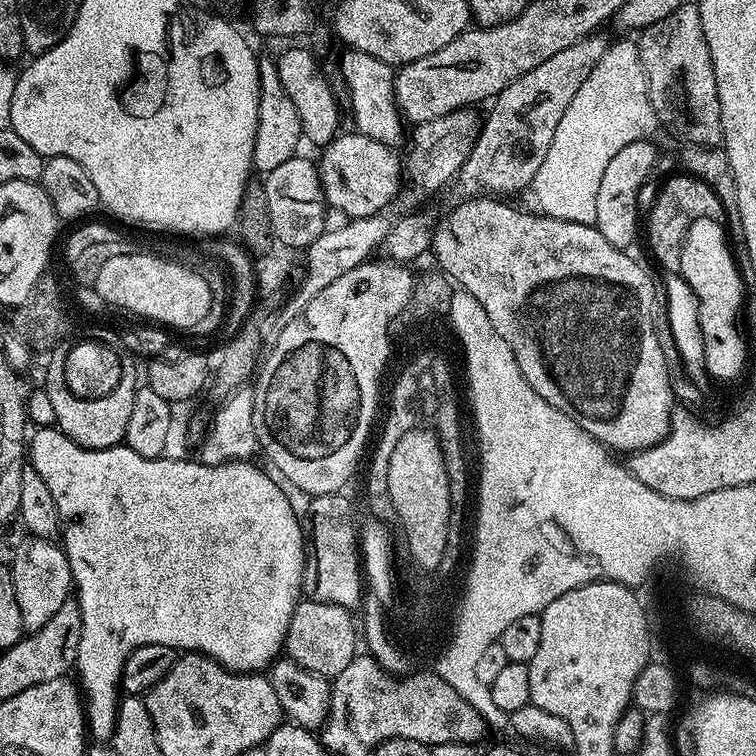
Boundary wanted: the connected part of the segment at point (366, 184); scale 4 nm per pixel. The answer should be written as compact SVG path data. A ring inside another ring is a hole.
M348 130L337 135L335 140L323 145L324 152L318 159L320 170L320 181L324 191L324 199L329 209L337 208L341 212L341 217L355 218L357 216L379 216L385 211L384 207L396 196L396 191L402 184L402 160L395 156L393 149L382 142L374 142L374 138L366 138L363 134L355 130Z

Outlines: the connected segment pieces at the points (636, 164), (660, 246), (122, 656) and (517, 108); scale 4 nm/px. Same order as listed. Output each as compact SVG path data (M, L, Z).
M651 139L630 142L623 150L618 150L602 174L602 186L598 186L598 206L594 227L615 248L631 249L636 240L636 203L640 200L640 187L648 180L652 167L656 164L656 148Z
M679 174L672 176L660 188L652 209L648 212L648 248L652 256L664 267L665 273L679 273L682 262L682 246L690 226L698 222L698 218L710 218L723 221L724 204L697 176Z
M53 426L51 428L37 427L31 433L30 439L26 444L26 456L30 461L30 466L34 470L38 470L38 474L42 474L42 482L46 482L46 487L50 490L50 494L54 498L54 506L58 506L58 514L60 515L60 532L62 539L62 547L66 558L70 562L70 574L72 575L72 583L74 585L74 599L80 604L82 610L82 638L78 642L78 654L76 655L75 671L80 672L79 687L82 689L83 699L86 701L86 728L90 733L91 739L96 742L111 741L112 731L116 725L116 709L120 706L122 696L122 685L120 679L124 673L126 666L126 658L130 658L130 654L134 654L134 650L138 650L142 646L170 646L179 650L181 653L201 652L204 656L208 656L212 660L217 660L223 668L228 668L232 672L251 672L260 674L271 665L272 661L281 655L284 648L284 639L288 633L290 626L290 618L294 618L294 610L296 605L302 599L302 589L304 587L304 562L306 559L306 532L300 529L300 520L296 517L296 512L292 509L292 504L288 501L288 496L263 472L260 468L255 468L255 463L247 460L234 460L231 464L202 464L199 459L192 460L168 460L169 458L157 458L155 460L147 460L142 458L142 454L134 454L134 450L130 450L126 446L117 446L114 448L83 448L78 446L70 437L60 431L59 428Z
M593 34L574 46L547 58L540 66L522 74L494 96L488 112L483 117L476 145L470 150L466 162L454 177L460 198L512 198L515 192L531 189L538 174L538 166L546 159L546 150L554 142L554 130L566 114L566 106L574 102L578 86L590 78L590 70L598 66L606 54L609 37Z

